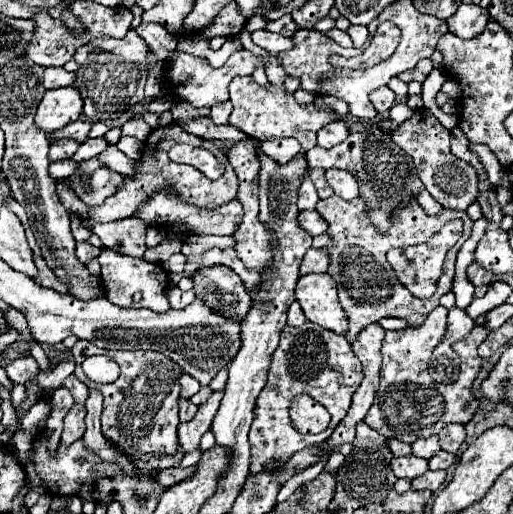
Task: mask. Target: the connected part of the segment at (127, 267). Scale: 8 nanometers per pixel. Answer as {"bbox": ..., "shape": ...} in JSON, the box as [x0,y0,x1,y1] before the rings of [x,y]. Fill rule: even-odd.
{"bbox":[99,248,171,312],"shape":[[[103,248],[99,254],[99,262],[101,262],[101,280],[105,284],[107,290],[107,298],[113,304],[119,306],[145,306],[153,312],[167,312],[171,306],[165,300],[165,288],[169,286],[169,278],[167,272],[163,270],[161,264],[151,264],[143,258],[133,258],[133,256],[121,256],[113,250]],[[131,290],[139,290],[143,294],[141,302],[133,302],[131,300]]]}

